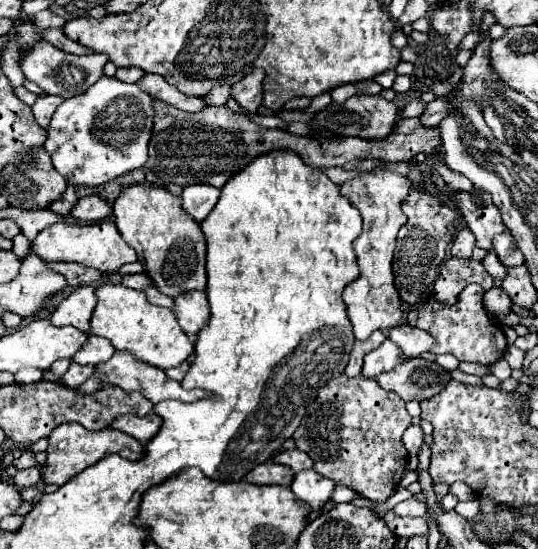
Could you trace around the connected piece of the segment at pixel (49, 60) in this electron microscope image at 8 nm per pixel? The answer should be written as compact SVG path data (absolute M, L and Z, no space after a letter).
M37 41L23 57L21 61L21 71L25 79L37 83L45 95L59 95L63 99L69 99L73 95L85 93L101 75L103 75L103 65L107 63L107 57L103 53L93 53L85 57L77 57L71 53L65 53L51 43Z

